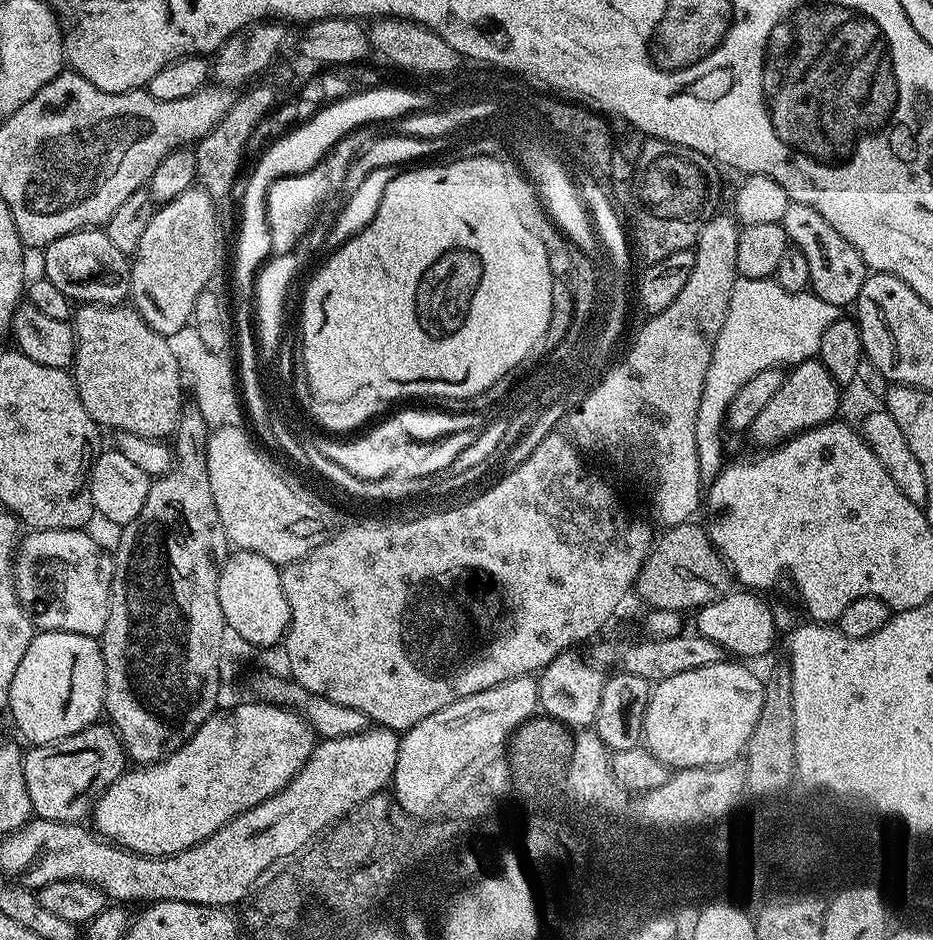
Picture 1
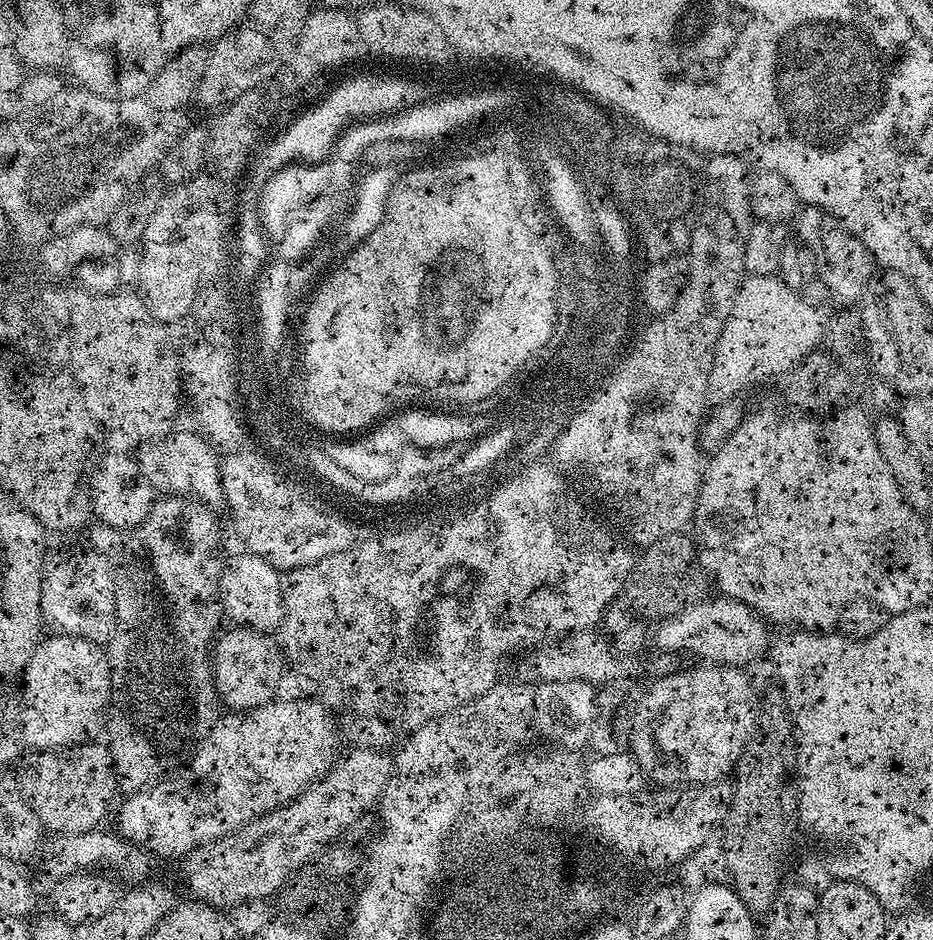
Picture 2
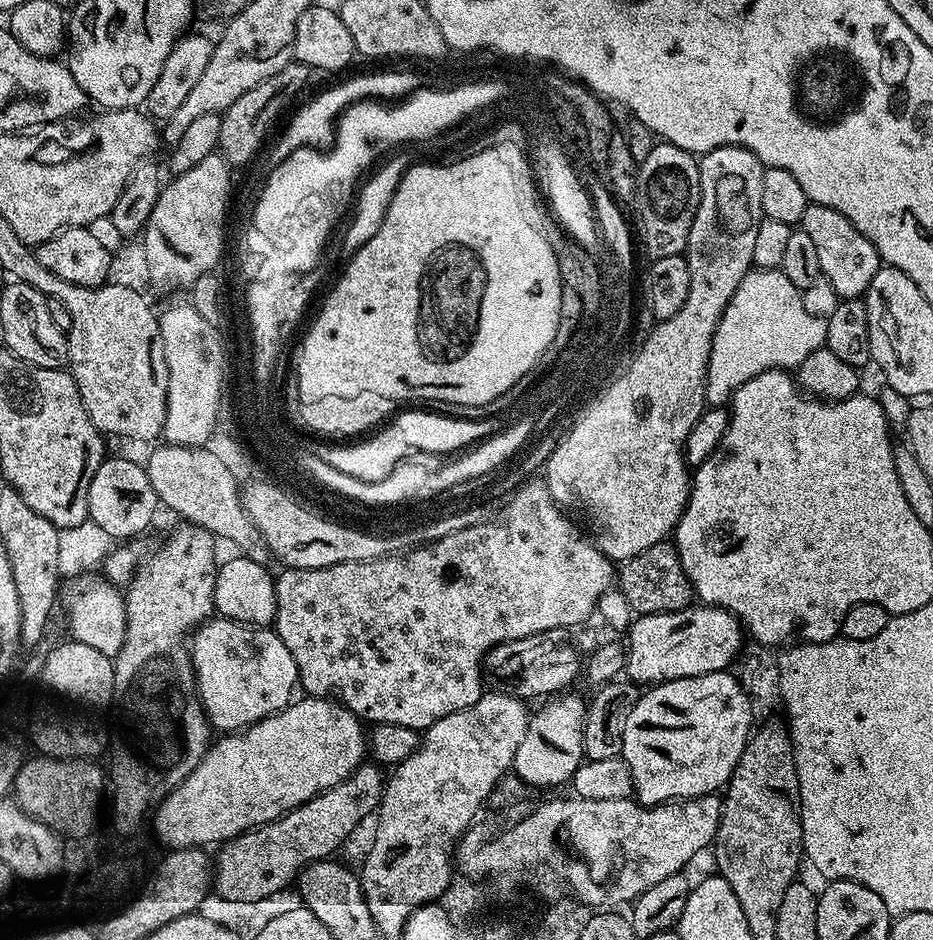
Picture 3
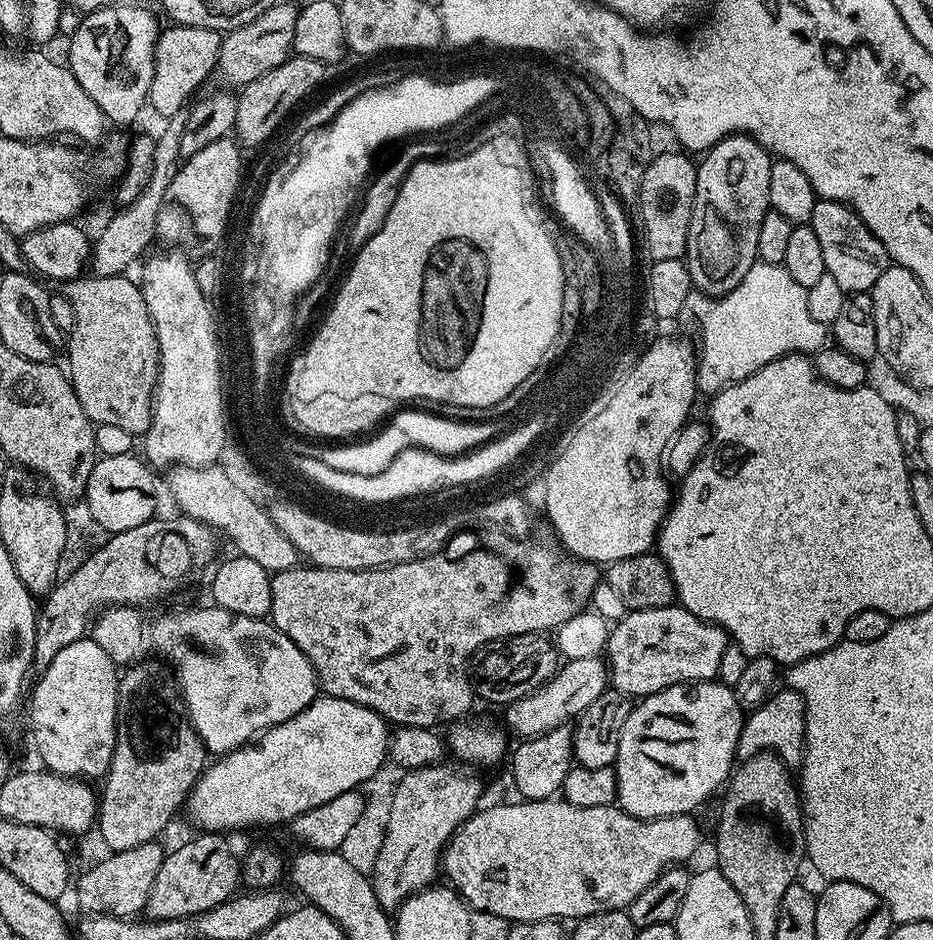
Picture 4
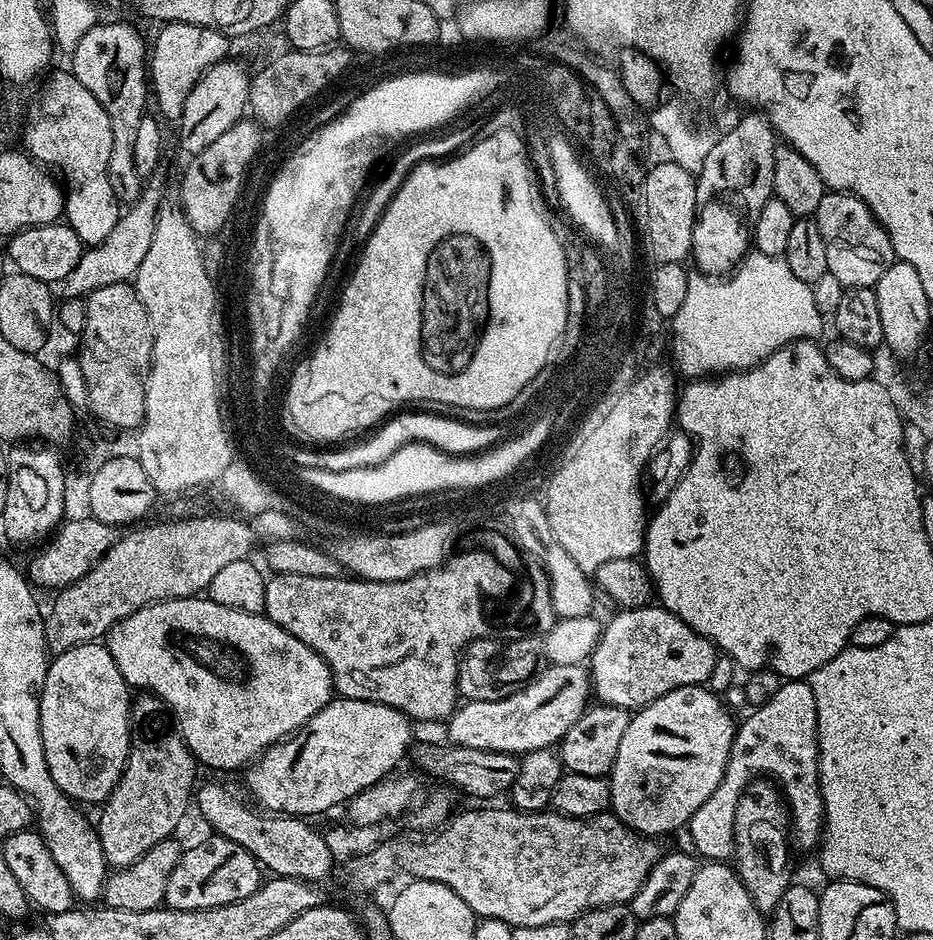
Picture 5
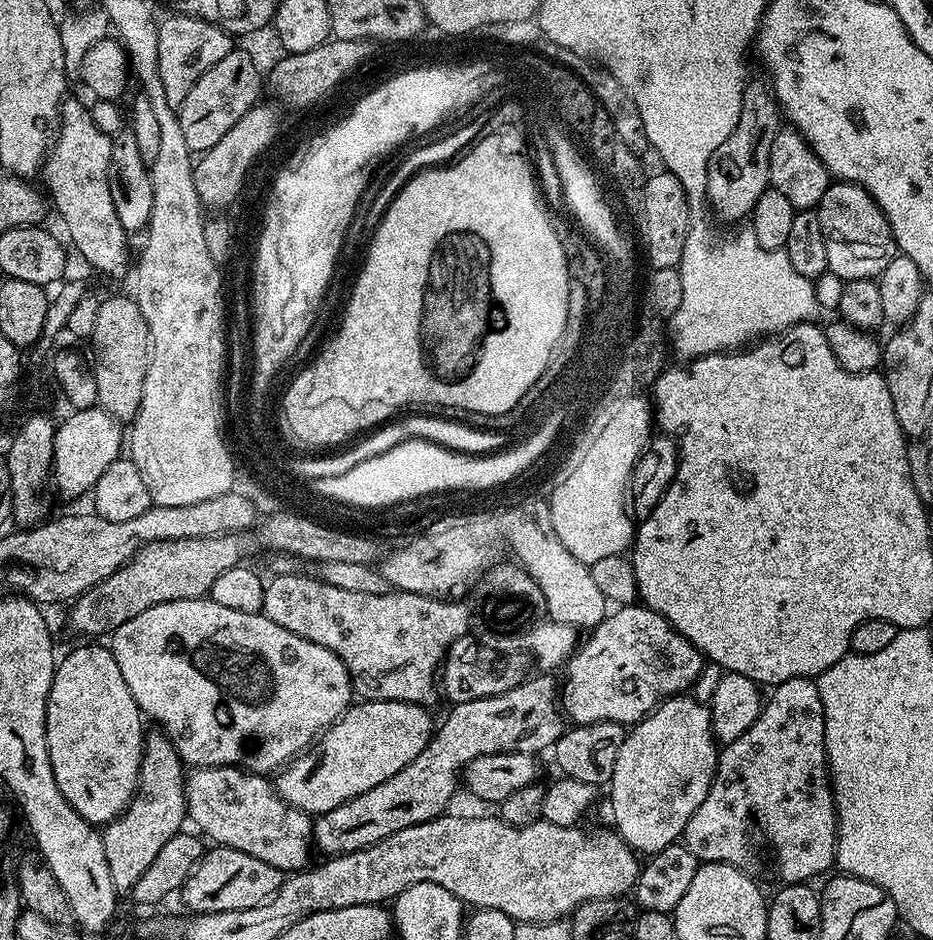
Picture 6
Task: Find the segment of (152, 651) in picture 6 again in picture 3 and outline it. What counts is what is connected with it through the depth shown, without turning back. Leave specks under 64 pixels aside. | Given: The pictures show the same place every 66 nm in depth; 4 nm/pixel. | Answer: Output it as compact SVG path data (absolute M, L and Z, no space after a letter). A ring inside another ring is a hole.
M103 575L68 576L59 589L58 596L62 608L68 611L68 628L71 639L79 644L94 646L103 656L114 658L122 650L126 638L126 606L124 592ZM209 618L193 631L190 637L192 665L196 671L196 688L200 691L200 700L204 704L204 713L208 716L213 729L221 728L221 733L238 732L249 728L254 722L272 716L275 712L293 703L292 691L298 688L300 671L294 660L294 654L286 648L275 630L258 624L243 624L241 620L227 618Z

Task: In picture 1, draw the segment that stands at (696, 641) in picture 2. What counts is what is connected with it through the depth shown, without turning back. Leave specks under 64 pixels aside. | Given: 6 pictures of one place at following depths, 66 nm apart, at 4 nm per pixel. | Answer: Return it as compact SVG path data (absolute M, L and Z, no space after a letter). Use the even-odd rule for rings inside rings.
M732 590L728 595L718 598L714 602L705 604L695 613L695 631L701 636L710 638L710 642L718 642L718 646L724 648L725 653L734 655L736 658L748 658L744 656L764 656L776 644L776 620L772 617L772 608L763 600L763 595L752 590Z

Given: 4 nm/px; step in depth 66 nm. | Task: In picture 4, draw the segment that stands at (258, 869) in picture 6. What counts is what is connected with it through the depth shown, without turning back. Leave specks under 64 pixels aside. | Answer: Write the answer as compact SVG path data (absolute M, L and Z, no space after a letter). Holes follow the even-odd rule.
M196 834L193 840L180 844L169 851L162 862L162 870L158 870L158 878L154 878L154 886L150 886L150 898L146 902L144 912L149 920L188 920L202 914L214 906L224 904L237 895L242 884L242 864L232 853L225 837L220 834Z

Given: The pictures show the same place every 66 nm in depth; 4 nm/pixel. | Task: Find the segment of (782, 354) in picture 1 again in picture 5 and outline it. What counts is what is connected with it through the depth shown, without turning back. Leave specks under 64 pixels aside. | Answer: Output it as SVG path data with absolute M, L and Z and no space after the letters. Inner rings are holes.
M752 254L743 261L742 268L749 273L737 271L717 283L720 284L716 288L717 304L699 304L696 296L690 294L686 302L682 302L678 314L670 318L670 352L672 348L672 356L677 364L675 367L678 372L680 367L681 377L712 378L717 374L742 372L755 364L761 364L770 354L774 354L782 346L793 344L795 340L816 340L823 330L826 320L816 305L813 285L794 278L794 273L790 266L786 266L784 259L779 256ZM751 275L760 279L760 296L748 296L748 291L752 288Z

